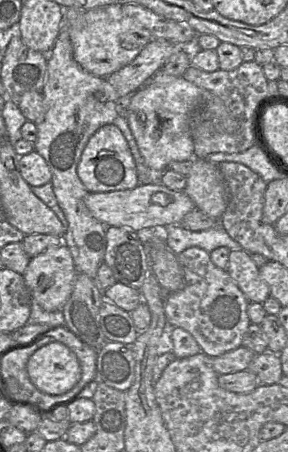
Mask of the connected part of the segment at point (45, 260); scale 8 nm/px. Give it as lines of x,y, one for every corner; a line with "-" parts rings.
65,244
31,258
23,277
33,301
45,311
62,310
70,297
77,271

